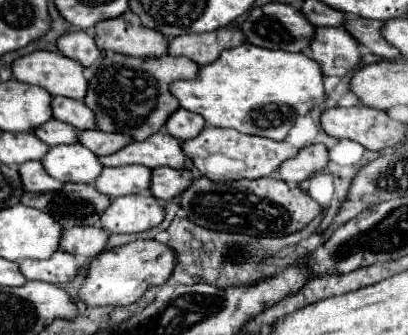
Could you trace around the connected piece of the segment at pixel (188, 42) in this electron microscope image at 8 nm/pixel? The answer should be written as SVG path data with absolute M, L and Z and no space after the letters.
M228 27L210 31L206 35L180 35L180 37L174 37L168 43L168 55L172 55L172 57L184 55L200 67L210 65L210 63L214 63L214 59L218 59L218 55L224 49L232 49L232 47L238 47L238 45L244 43L242 31L238 27L230 27L230 33L232 33L230 41L228 41Z

